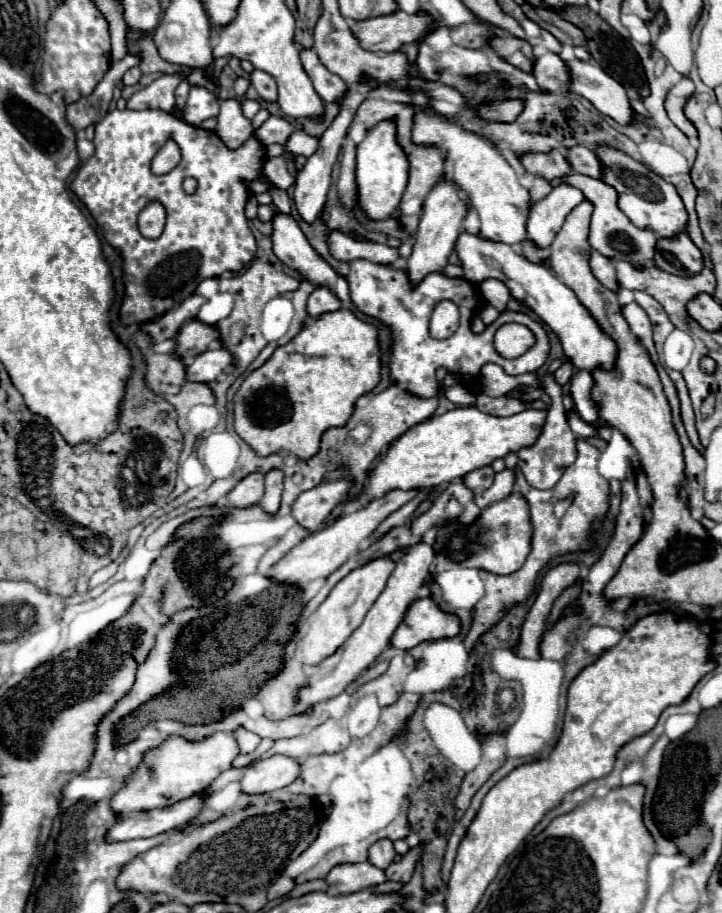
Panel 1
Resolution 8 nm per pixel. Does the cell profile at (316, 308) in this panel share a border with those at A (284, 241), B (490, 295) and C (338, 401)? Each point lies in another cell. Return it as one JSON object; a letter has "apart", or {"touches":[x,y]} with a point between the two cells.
{"A":{"touches":[327,288]},"B":"apart","C":{"touches":[325,314]}}

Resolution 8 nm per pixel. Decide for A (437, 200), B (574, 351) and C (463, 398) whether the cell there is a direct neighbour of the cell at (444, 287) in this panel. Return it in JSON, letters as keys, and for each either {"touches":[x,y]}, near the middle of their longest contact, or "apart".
{"A":{"touches":[421,280]},"B":{"touches":[470,281]},"C":{"touches":[466,387]}}

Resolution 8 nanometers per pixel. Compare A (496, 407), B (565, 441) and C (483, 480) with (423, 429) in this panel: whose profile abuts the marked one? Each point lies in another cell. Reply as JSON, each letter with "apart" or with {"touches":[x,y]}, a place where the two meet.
{"A":{"touches":[505,416]},"B":{"touches":[537,436]},"C":{"touches":[475,468]}}

